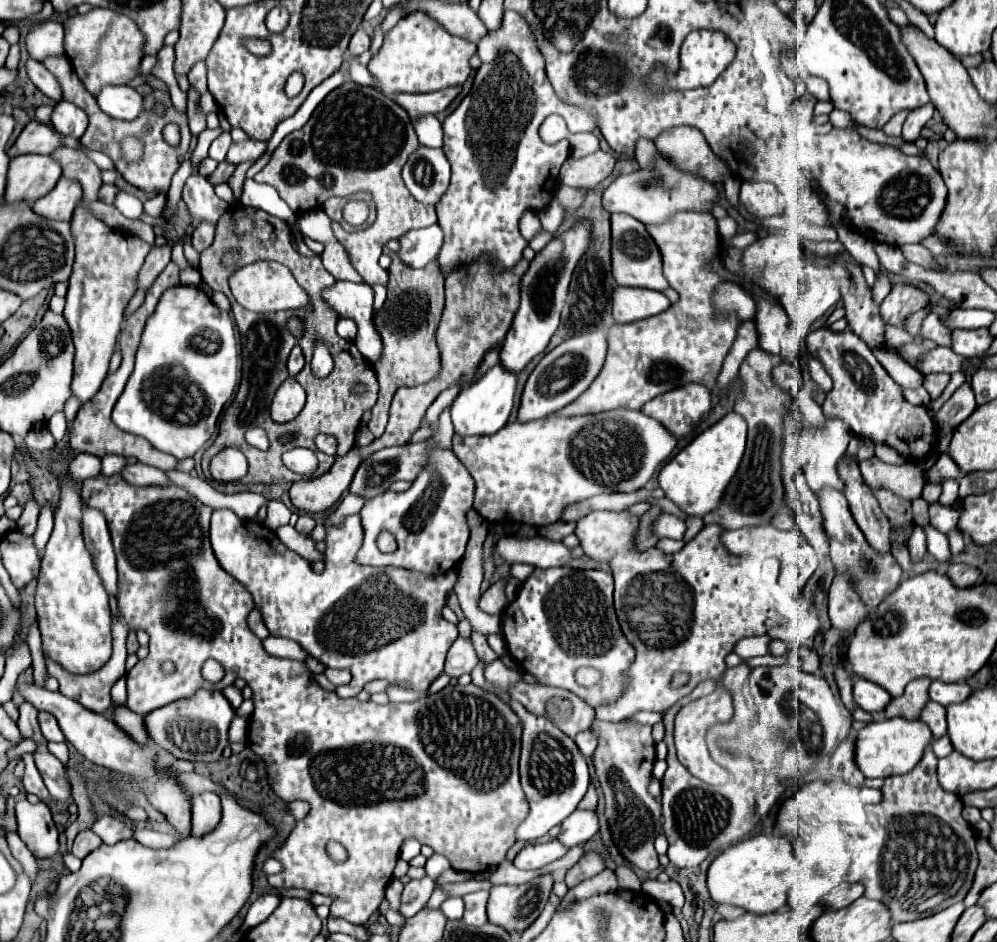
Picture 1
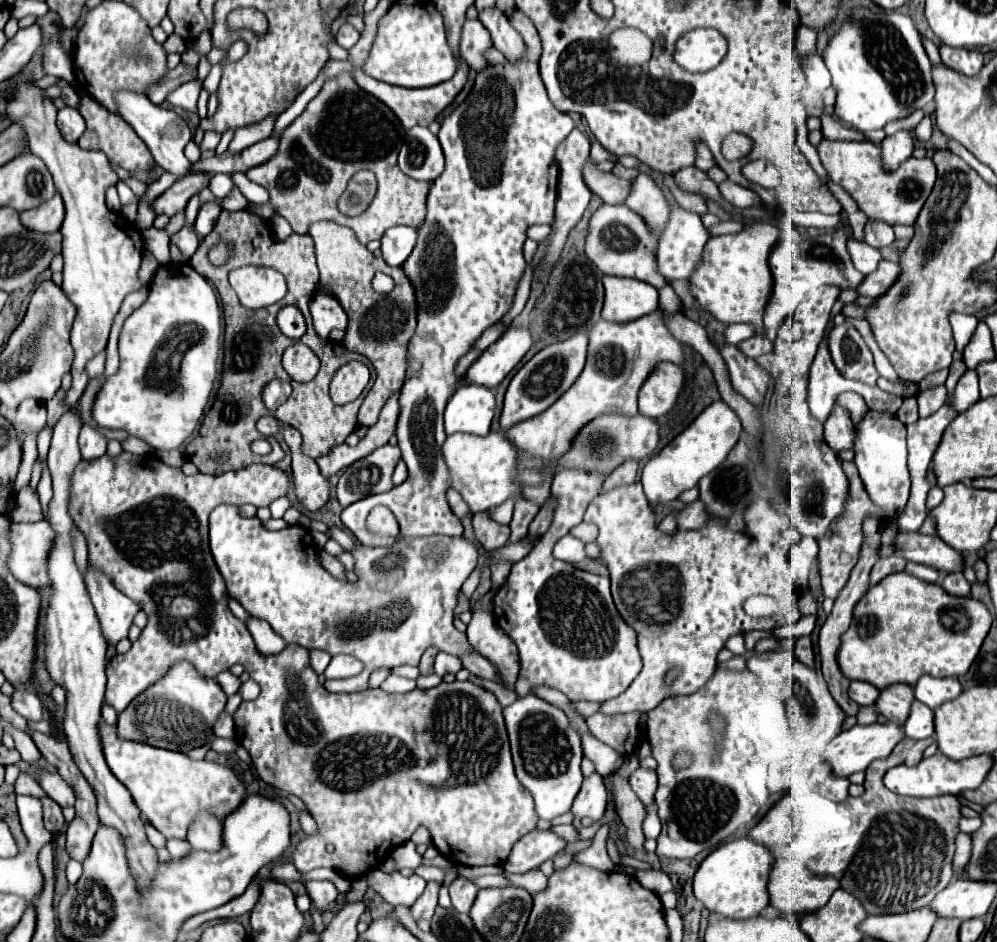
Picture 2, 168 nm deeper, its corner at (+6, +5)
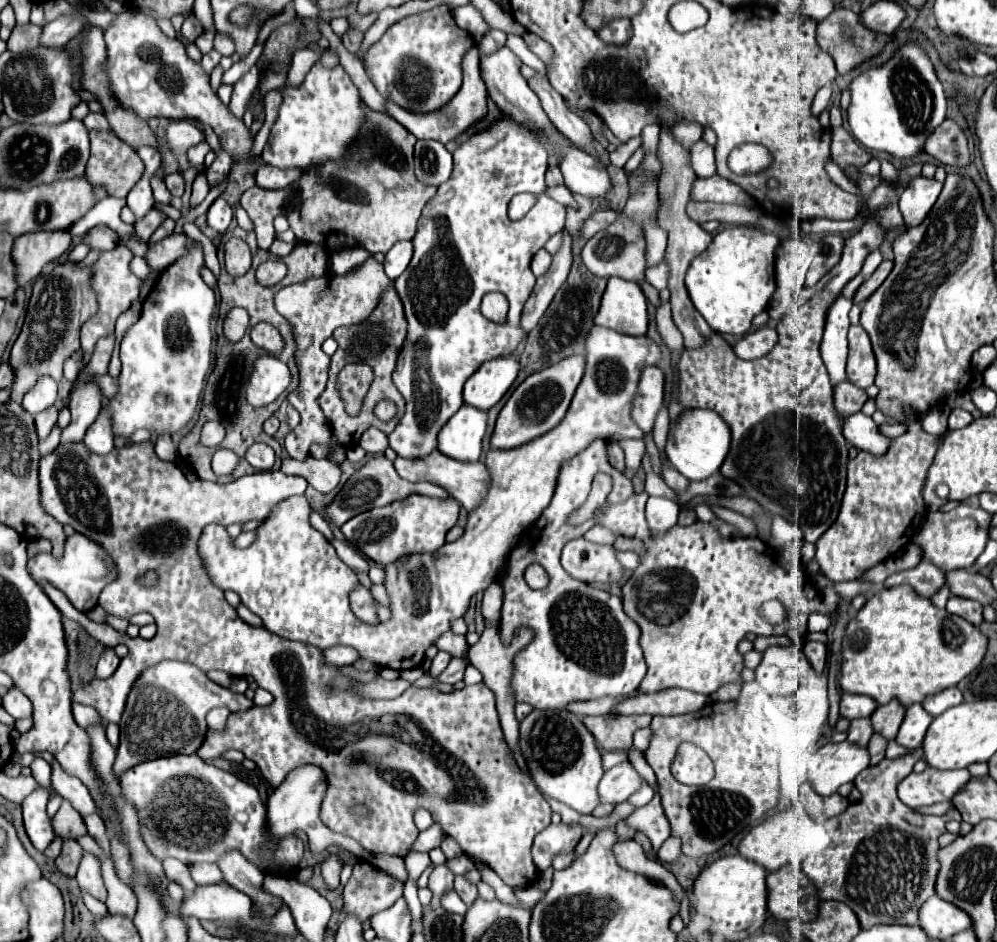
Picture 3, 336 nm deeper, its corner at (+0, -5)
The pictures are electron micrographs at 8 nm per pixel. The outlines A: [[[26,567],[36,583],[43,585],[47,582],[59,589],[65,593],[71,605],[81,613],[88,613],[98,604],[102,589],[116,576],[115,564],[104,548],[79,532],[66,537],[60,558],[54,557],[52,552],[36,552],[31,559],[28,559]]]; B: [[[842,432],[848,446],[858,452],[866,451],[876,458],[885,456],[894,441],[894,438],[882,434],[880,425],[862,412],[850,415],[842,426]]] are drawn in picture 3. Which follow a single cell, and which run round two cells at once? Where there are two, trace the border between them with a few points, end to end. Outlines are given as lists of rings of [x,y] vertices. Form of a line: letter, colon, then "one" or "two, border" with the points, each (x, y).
A: one
B: one

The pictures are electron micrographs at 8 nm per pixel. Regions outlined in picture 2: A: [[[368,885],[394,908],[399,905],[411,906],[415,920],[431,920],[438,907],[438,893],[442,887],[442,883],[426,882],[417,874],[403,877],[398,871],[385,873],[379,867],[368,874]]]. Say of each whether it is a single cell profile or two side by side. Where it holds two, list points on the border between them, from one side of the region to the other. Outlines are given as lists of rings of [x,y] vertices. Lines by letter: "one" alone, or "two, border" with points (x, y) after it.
A: two, border (427, 882), (420, 894), (411, 906)

